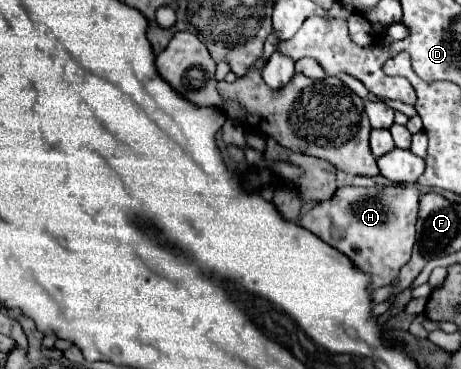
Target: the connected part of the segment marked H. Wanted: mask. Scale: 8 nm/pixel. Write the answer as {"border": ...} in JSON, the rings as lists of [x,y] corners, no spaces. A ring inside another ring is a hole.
{"border":[[[373,186],[337,188],[333,198],[313,206],[299,222],[327,244],[347,254],[357,268],[371,274],[371,288],[391,284],[403,264],[411,258],[415,244],[415,222],[419,214],[421,192],[417,186]]]}

